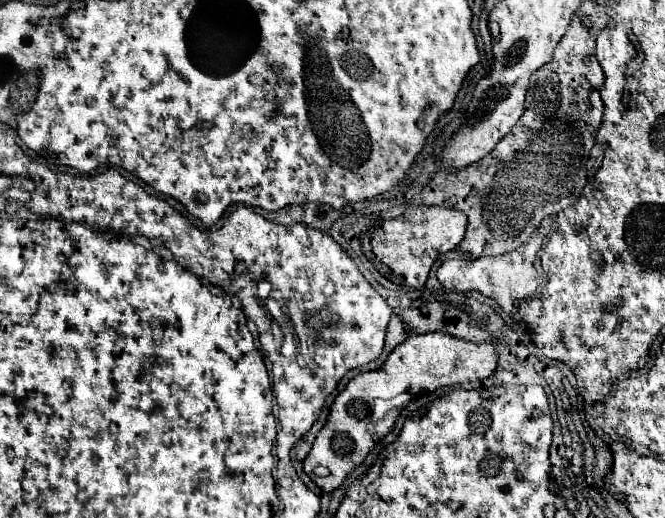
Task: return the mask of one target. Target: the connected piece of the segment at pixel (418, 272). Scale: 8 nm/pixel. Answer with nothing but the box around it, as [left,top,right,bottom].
[371,205,467,289]

